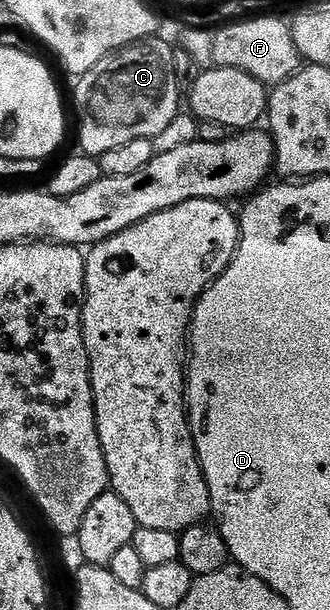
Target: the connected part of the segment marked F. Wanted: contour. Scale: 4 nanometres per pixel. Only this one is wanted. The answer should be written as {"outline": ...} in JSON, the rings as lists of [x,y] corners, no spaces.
{"outline":[[[255,16],[252,20],[239,20],[236,24],[214,29],[212,42],[214,67],[245,70],[245,74],[268,86],[285,82],[301,67],[291,25],[279,16]]]}

